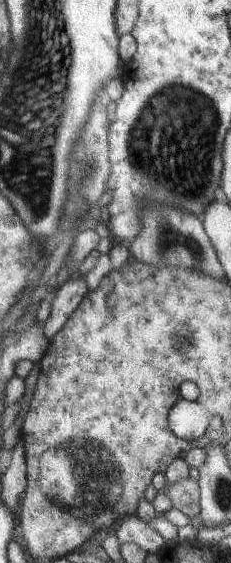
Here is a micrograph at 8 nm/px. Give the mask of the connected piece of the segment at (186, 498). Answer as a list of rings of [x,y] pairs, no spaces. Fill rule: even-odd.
[[[190,478],[181,479],[175,485],[165,485],[161,491],[169,501],[172,507],[187,515],[189,519],[199,515],[199,488],[198,483]]]

